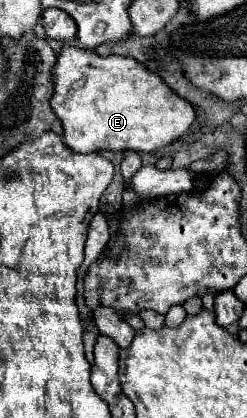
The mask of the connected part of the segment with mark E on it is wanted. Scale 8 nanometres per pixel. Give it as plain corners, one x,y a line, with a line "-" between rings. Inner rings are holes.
66,44
52,66
52,82
54,94
50,98
50,106
62,122
64,144
76,152
122,152
128,148
136,152
154,152
182,136
196,118
194,108
186,100
178,98
156,72
148,70
146,64
130,56
100,56
94,50

